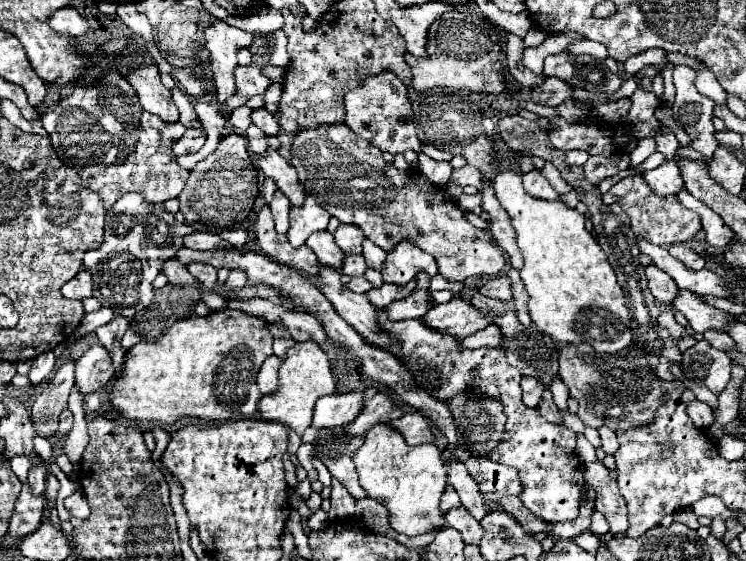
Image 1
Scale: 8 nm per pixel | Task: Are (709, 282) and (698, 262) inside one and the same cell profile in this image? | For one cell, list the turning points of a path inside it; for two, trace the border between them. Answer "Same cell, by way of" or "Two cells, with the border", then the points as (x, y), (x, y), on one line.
Two cells, with the border (667, 248), (670, 255), (678, 261), (682, 261), (686, 267), (695, 270), (705, 268)

